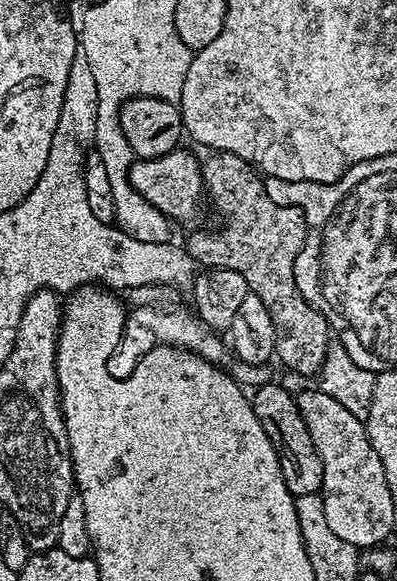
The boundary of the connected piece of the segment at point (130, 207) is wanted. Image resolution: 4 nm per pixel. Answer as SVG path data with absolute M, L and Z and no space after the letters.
M98 92L98 118L94 126L94 152L102 158L106 166L106 174L110 174L110 190L114 190L114 206L116 207L116 224L130 238L138 238L138 242L169 243L168 227L170 221L163 216L142 194L134 190L128 181L128 171L134 159L130 150L130 142L126 142L126 134L122 134L120 125L120 108L127 102L125 96L116 96L116 92Z

